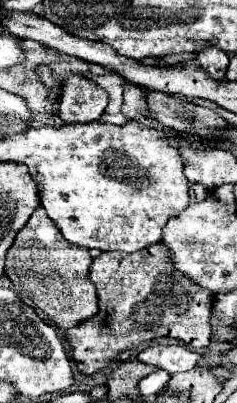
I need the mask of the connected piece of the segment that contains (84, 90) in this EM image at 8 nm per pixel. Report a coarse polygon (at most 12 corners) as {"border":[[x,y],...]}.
{"border":[[71,76],[59,100],[65,124],[95,122],[107,92],[83,76]]}

